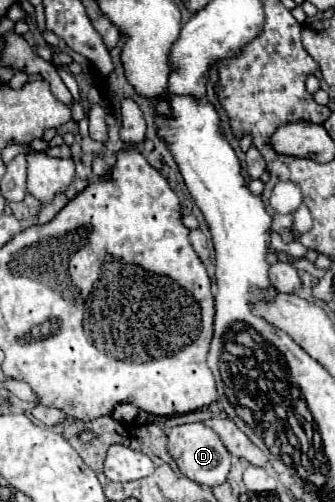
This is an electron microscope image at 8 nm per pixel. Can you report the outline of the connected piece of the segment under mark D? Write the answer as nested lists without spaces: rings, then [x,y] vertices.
[[[197,422],[197,424],[181,424],[181,426],[173,426],[169,430],[169,442],[167,442],[167,450],[173,456],[173,460],[177,462],[179,470],[193,482],[203,484],[203,486],[219,486],[225,484],[229,468],[231,468],[231,454],[229,450],[223,446],[223,442],[219,440],[219,436],[205,424]]]

